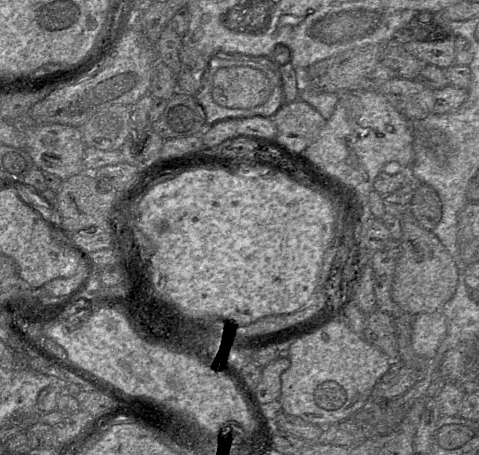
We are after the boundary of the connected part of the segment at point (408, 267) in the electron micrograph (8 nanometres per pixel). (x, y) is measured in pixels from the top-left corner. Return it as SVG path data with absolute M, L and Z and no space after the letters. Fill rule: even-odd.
M410 210L400 218L400 224L402 254L396 261L392 299L412 315L440 311L455 294L458 265L434 233L421 227Z

